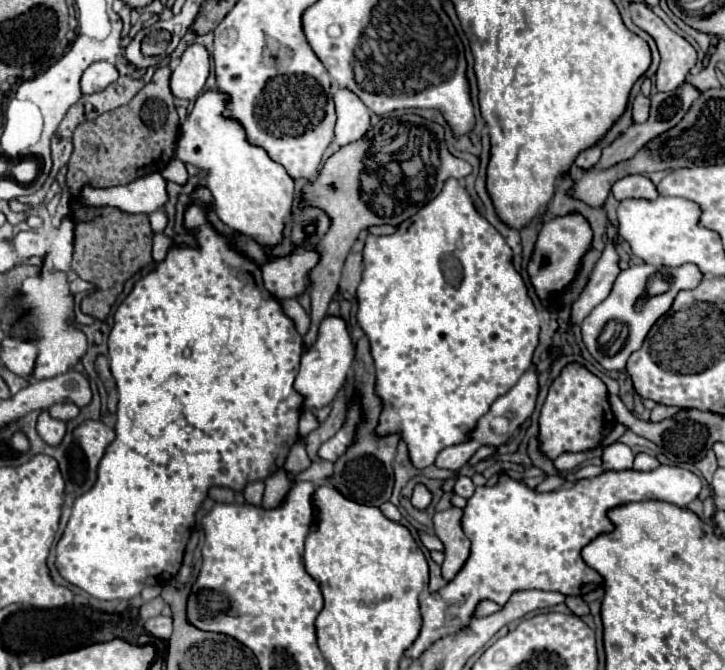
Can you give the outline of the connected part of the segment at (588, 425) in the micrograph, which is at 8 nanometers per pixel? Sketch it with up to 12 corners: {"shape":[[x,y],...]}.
{"shape":[[570,364],[540,412],[542,452],[586,452],[616,426],[606,386]]}

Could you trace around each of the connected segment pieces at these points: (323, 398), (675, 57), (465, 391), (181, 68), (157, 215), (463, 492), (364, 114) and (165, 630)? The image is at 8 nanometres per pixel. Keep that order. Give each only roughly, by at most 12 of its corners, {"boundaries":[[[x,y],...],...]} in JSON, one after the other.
{"boundaries":[[[324,318],[294,390],[308,410],[334,400],[354,360],[344,320]],[[644,2],[630,4],[634,24],[660,50],[658,92],[678,90],[696,64],[694,46]],[[456,178],[368,236],[382,414],[422,470],[532,366],[510,246]],[[190,44],[170,76],[176,98],[194,100],[210,74],[202,44]],[[164,210],[150,214],[154,232],[164,232],[168,216]],[[467,476],[456,480],[456,494],[470,498],[474,494],[474,484]],[[336,90],[334,142],[346,146],[370,128],[370,110],[350,90]],[[156,616],[144,622],[144,630],[160,640],[172,634],[172,618]]]}

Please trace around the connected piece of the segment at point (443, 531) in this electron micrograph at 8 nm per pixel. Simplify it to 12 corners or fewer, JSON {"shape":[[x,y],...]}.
{"shape":[[462,510],[434,514],[444,544],[442,578],[450,582],[470,556],[460,526]]}

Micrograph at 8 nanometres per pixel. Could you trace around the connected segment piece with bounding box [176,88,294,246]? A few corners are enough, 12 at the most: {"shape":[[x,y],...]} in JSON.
{"shape":[[228,94],[196,98],[176,158],[206,174],[226,226],[282,240],[294,180]]}

